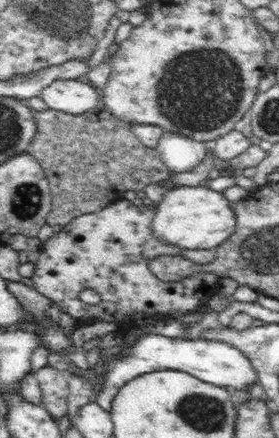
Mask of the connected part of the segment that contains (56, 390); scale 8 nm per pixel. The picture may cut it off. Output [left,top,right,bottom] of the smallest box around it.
[34,366,68,420]

